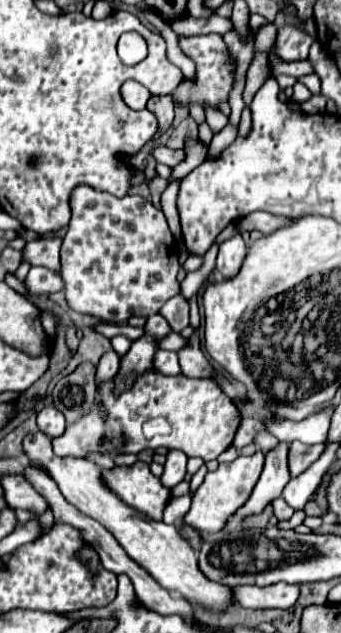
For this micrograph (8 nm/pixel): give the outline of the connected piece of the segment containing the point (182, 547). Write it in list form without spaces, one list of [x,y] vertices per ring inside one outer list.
[[[43,432],[27,434],[23,438],[23,450],[27,450],[29,464],[45,470],[57,482],[61,494],[69,504],[105,526],[127,552],[127,556],[135,560],[141,568],[145,568],[165,590],[181,594],[195,608],[203,606],[219,612],[231,608],[231,604],[227,604],[227,586],[215,584],[213,580],[207,580],[203,572],[199,572],[197,552],[177,534],[177,528],[165,522],[157,522],[119,500],[119,496],[115,496],[115,492],[111,492],[111,488],[105,484],[103,470],[95,462],[85,458],[55,456],[51,448],[51,438],[43,436]]]

